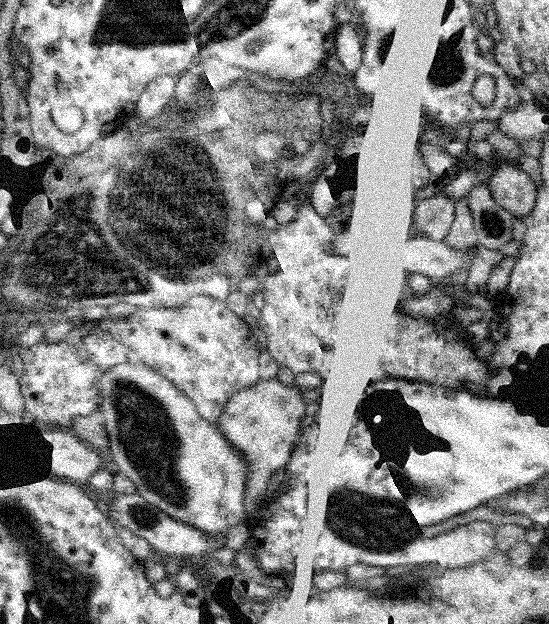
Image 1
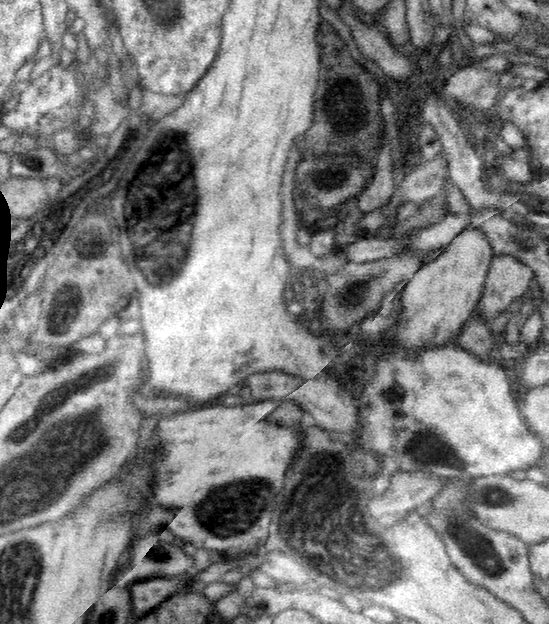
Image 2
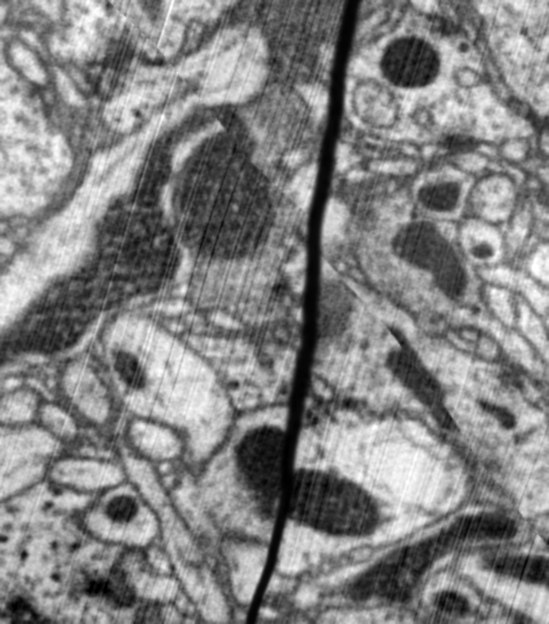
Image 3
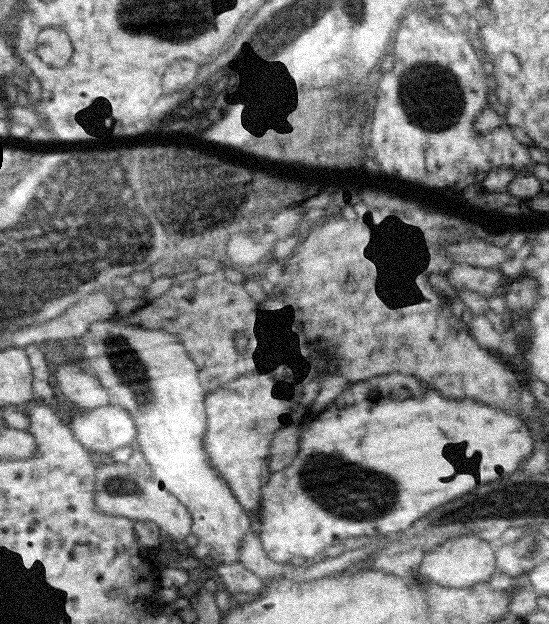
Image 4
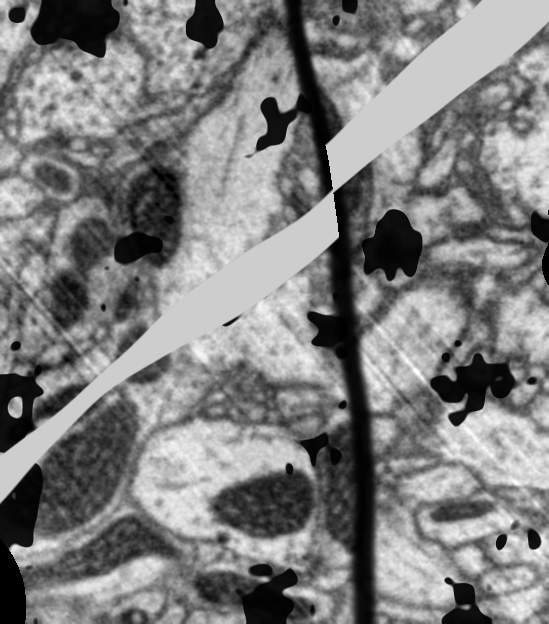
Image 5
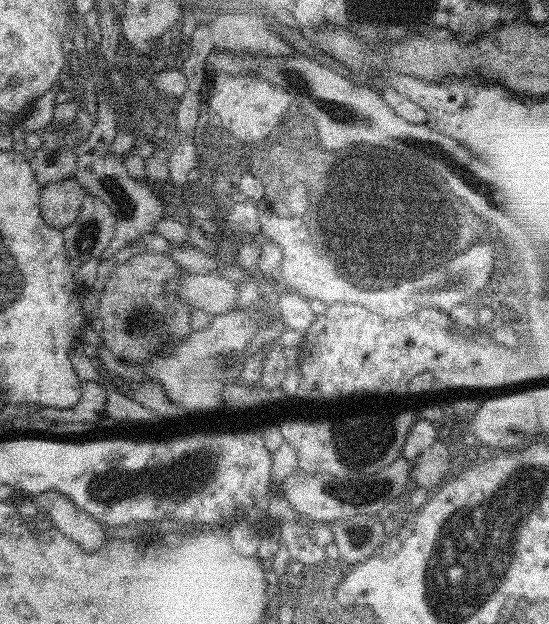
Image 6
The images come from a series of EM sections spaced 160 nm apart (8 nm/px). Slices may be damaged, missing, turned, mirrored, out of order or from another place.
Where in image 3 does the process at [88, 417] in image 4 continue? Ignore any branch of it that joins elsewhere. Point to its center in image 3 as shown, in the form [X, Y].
[151, 439]

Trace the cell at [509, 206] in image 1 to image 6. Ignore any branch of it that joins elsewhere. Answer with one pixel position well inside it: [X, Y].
[60, 202]

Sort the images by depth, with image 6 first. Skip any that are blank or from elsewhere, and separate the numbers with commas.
6, 1, 4, 3, 5, 2

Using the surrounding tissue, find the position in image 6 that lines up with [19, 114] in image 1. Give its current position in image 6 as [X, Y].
[530, 110]

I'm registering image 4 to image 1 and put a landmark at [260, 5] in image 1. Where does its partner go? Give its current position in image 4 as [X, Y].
[293, 36]

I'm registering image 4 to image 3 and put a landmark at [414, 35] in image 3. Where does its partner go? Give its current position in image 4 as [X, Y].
[438, 67]

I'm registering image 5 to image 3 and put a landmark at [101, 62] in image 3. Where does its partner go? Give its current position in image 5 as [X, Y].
[424, 29]

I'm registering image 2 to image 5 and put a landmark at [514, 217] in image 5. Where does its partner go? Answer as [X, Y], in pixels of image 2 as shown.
[513, 214]

